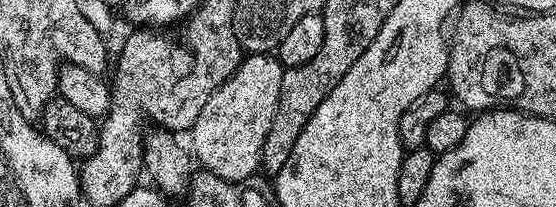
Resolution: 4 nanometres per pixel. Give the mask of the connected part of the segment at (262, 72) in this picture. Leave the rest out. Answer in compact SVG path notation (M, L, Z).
M252 54L243 57L241 65L224 85L220 86L204 104L204 112L196 116L196 124L188 132L189 145L193 157L203 171L215 174L229 182L245 183L254 173L259 173L262 164L262 149L268 136L268 128L272 128L272 116L276 116L276 104L280 100L280 80L284 67L277 57L264 54Z

